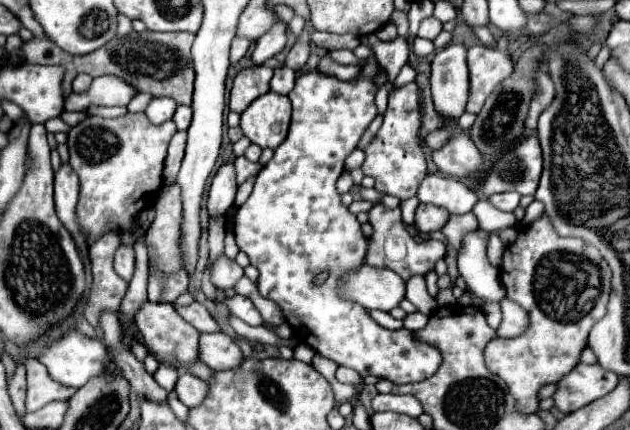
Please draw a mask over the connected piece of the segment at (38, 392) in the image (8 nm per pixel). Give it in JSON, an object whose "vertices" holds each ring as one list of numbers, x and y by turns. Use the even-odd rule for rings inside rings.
{"vertices":[[25,359,25,367,27,367,27,399,25,399,27,411,37,411,49,401,69,399,77,391,75,387,67,387,53,381,37,359]]}

